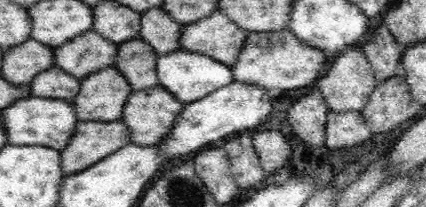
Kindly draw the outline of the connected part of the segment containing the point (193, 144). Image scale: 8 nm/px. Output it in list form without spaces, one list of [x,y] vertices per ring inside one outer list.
[[[244,82],[229,83],[220,89],[214,90],[201,100],[184,103],[182,113],[175,117],[170,133],[155,146],[166,156],[179,157],[189,154],[198,148],[207,147],[217,140],[229,140],[247,130],[255,130],[265,118],[269,118],[273,108],[273,100],[285,89],[263,88]]]

